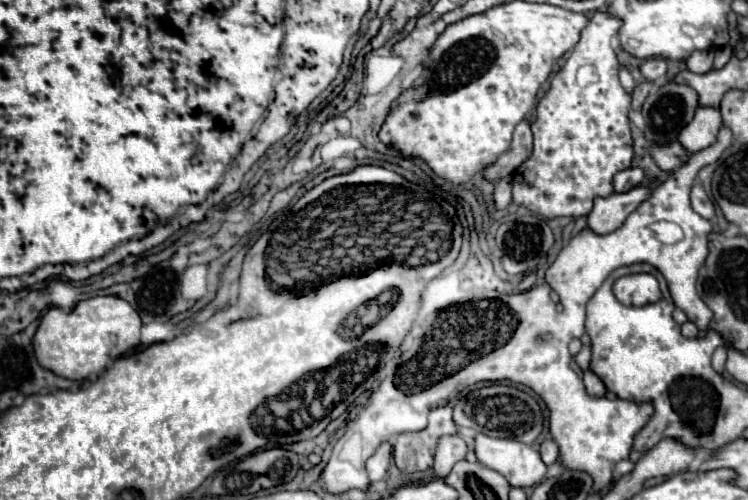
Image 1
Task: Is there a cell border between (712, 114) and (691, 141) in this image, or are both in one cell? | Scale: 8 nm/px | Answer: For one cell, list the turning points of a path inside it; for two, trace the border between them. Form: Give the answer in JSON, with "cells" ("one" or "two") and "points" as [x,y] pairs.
{"cells":"one","points":[[704,130]]}

